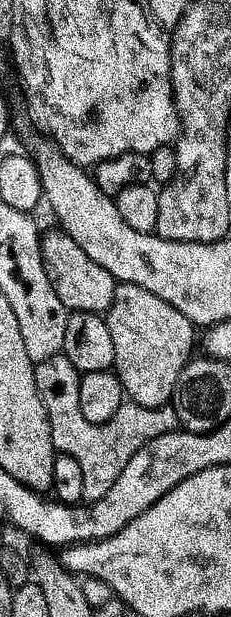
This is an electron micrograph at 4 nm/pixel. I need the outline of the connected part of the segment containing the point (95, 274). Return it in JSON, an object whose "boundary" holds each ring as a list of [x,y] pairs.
{"boundary":[[[54,229],[51,233],[46,232],[42,236],[41,252],[51,287],[65,308],[71,313],[108,314],[111,305],[114,304],[119,284],[107,269],[91,261],[87,253],[60,229]]]}

